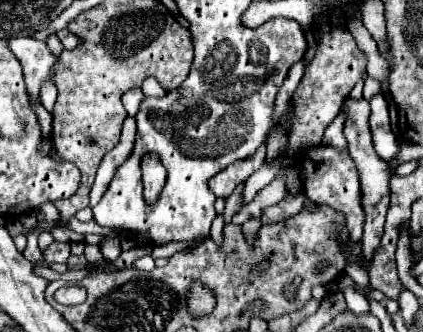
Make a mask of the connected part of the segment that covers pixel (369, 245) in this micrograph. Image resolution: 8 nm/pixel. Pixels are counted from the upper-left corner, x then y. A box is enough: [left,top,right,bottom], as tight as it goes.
[342,97,390,263]

